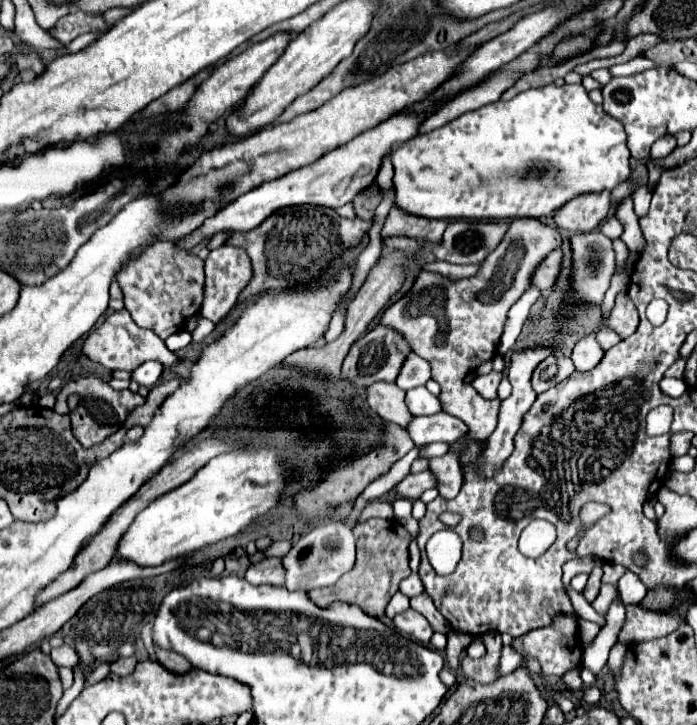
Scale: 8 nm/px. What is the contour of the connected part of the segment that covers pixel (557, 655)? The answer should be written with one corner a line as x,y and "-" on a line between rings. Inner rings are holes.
557,616
549,626
537,628
535,632
527,632
523,638
515,638
515,648
519,654
527,652
533,658
539,660
543,668
543,676
557,676
561,678
565,672
579,668
581,666
581,656
583,656
583,644
579,638
577,624
571,616

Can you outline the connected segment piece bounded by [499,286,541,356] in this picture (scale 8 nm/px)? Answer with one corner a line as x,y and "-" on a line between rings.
533,286
533,288
529,288
529,290
521,296
521,300
519,300
517,304
511,306
511,310
509,310
509,324
507,324
507,328
505,328
503,336
501,336
501,344
499,344
499,354
501,354
501,356
505,356
505,354
509,354
509,352
513,350
515,340
517,340
521,328
523,328
523,322
525,322
527,316
529,316
529,308
533,306
533,302
535,302
539,296
541,296
541,290
539,290
537,286

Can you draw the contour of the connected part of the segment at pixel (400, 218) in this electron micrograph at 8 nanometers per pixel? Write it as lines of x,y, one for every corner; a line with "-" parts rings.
393,206
387,222
383,226
381,236
411,236
415,240
423,240
427,244
437,244
441,240
441,232
445,232
447,220
429,220
421,216
413,216
409,212
401,212
401,208

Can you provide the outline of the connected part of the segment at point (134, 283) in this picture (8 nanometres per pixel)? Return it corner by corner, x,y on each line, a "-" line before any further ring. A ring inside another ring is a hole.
157,244
139,258
131,260
117,276
125,294
125,308
141,328
153,330
163,340
185,328
187,318
195,316
203,302
203,260
193,250
183,250
175,244

